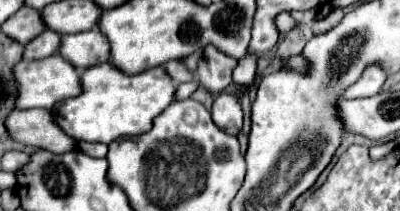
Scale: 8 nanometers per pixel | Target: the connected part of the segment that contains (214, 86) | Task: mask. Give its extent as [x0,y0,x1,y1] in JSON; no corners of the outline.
[195,45,237,93]

